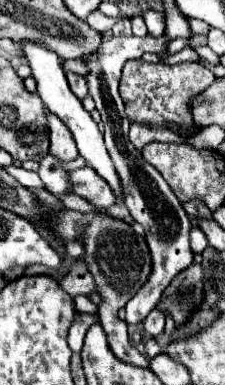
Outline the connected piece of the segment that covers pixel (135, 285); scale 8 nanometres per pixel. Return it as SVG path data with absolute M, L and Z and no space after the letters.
M66 209L64 213L60 211L60 217L56 215L52 219L52 223L56 223L52 227L60 239L64 239L64 241L84 239L84 261L86 261L90 273L94 275L94 281L98 285L98 293L104 299L104 303L100 305L98 317L100 317L100 323L108 335L108 345L110 345L112 353L130 365L138 365L138 367L148 369L150 359L144 357L130 343L126 323L122 319L118 319L118 315L116 315L118 309L122 309L136 295L136 291L144 285L144 281L148 281L148 277L152 273L152 257L148 253L148 243L128 223L106 217L106 215L94 215L94 213L84 215L80 211Z

